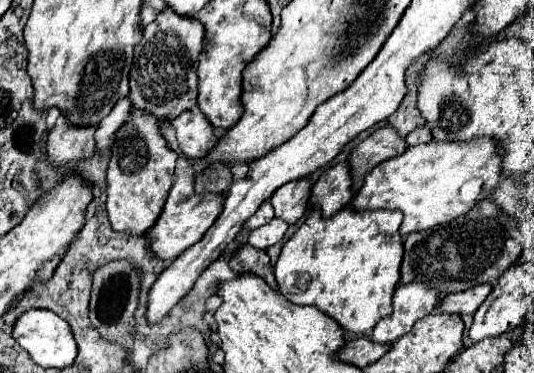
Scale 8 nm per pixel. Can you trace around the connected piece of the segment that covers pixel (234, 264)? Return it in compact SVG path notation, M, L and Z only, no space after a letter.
M248 243L242 245L242 249L236 251L236 255L230 259L230 269L234 275L258 275L262 277L270 287L278 287L276 285L276 279L274 279L274 271L272 271L272 265L270 265L270 259L266 255L266 251L262 249L254 249L250 247Z

